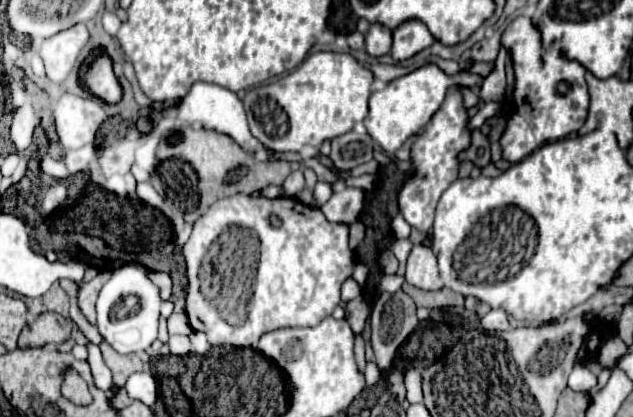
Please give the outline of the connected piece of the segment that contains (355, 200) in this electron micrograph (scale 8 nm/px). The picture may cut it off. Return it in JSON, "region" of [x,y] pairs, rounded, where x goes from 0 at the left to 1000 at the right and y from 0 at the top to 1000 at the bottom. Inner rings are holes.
{"region":[[[542,451],[532,456],[510,494],[507,508],[520,532],[539,532],[539,537],[558,537],[567,523],[567,508],[573,499],[573,456],[570,451]]]}

